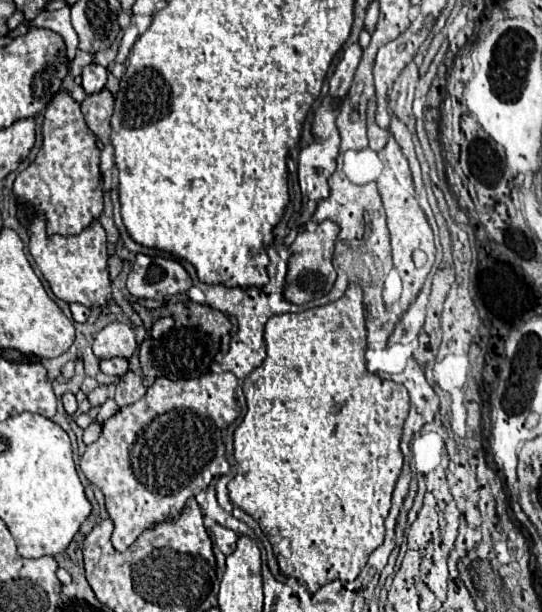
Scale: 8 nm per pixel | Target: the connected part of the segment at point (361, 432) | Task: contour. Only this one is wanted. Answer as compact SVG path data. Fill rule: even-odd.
M349 283L345 295L329 305L323 307L313 307L305 309L301 313L283 313L283 315L273 315L267 325L265 325L265 347L267 347L267 359L263 361L261 367L257 367L251 375L247 375L243 383L243 391L247 397L247 415L241 421L241 425L235 431L235 459L237 459L237 475L233 481L229 481L229 495L231 501L241 507L245 513L249 513L265 533L265 537L271 541L273 551L277 555L279 571L285 577L295 577L297 581L305 583L309 593L315 593L319 587L323 587L329 581L353 581L361 573L361 569L367 565L367 557L379 543L383 543L385 527L383 521L389 513L391 507L391 493L395 489L395 481L399 477L399 471L403 467L403 455L399 449L399 439L401 439L401 429L403 421L409 411L409 393L403 385L389 381L389 379L379 379L377 375L369 373L365 367L365 317L363 317L363 293L361 287L355 283ZM287 539L289 541L289 557L283 557L277 551L277 545Z

